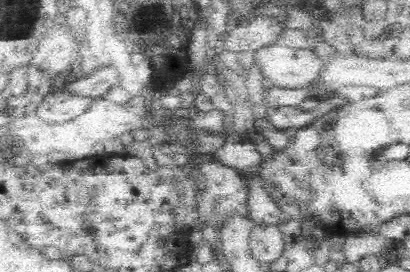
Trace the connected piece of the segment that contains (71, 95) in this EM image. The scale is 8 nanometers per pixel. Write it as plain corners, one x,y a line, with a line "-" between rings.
60,90
48,95
38,107
38,119
51,124
66,124
84,115
94,104
95,98
76,94
70,90

